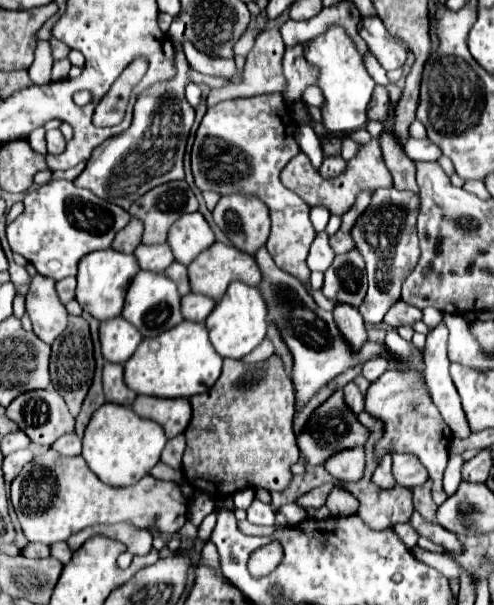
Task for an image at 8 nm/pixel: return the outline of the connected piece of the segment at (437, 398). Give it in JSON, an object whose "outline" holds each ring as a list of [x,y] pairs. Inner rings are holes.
{"outline":[[[441,322],[427,336],[427,344],[425,344],[425,356],[427,356],[425,366],[427,368],[425,368],[423,376],[425,376],[431,400],[437,406],[437,410],[441,412],[447,426],[453,430],[453,436],[465,438],[471,434],[471,430],[469,430],[465,412],[461,408],[459,394],[449,376],[449,358],[447,358],[445,338],[439,340],[439,336],[445,336],[445,330],[447,330],[447,326]]]}

